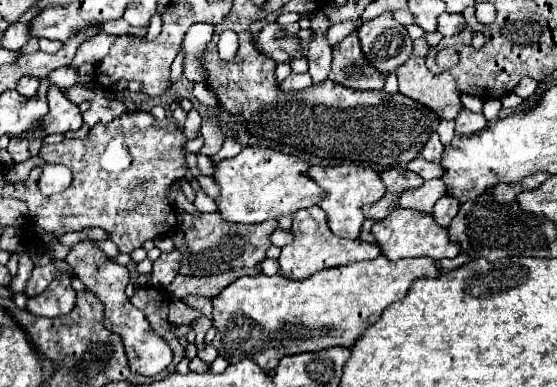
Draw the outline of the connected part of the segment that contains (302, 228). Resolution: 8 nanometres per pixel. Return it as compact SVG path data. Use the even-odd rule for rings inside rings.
M319 205L299 209L293 215L291 233L295 235L293 243L285 245L281 249L281 255L279 255L279 267L281 267L279 273L289 277L289 279L305 279L305 277L311 277L319 269L375 259L381 253L379 245L371 245L371 243L365 243L361 239L349 241L349 239L341 239L341 237L333 235L333 231L327 225L327 215L323 213L323 209Z

